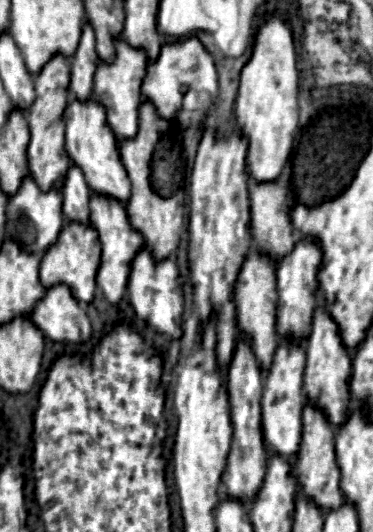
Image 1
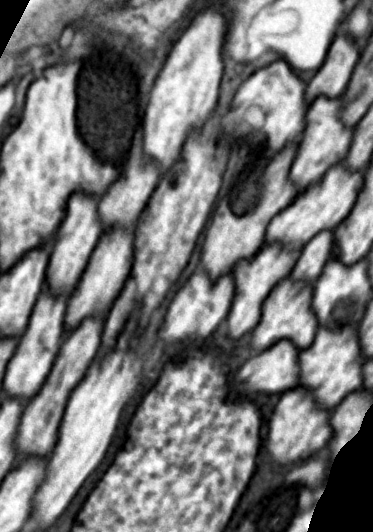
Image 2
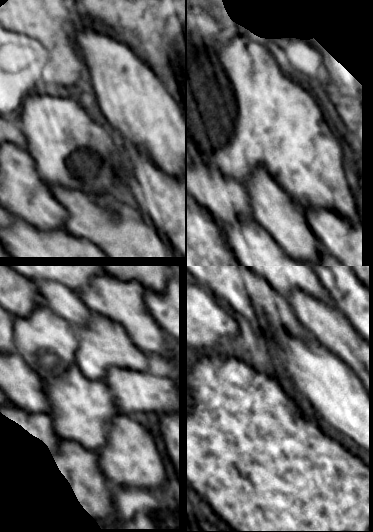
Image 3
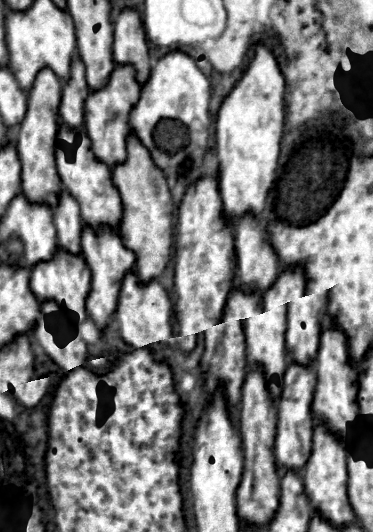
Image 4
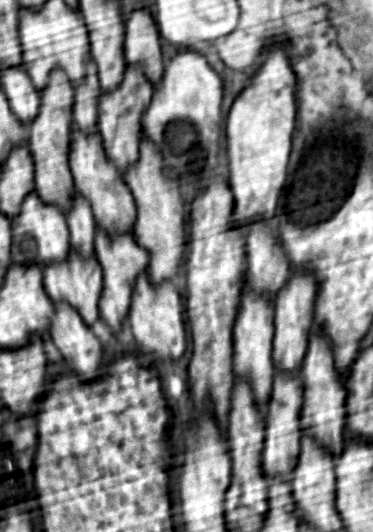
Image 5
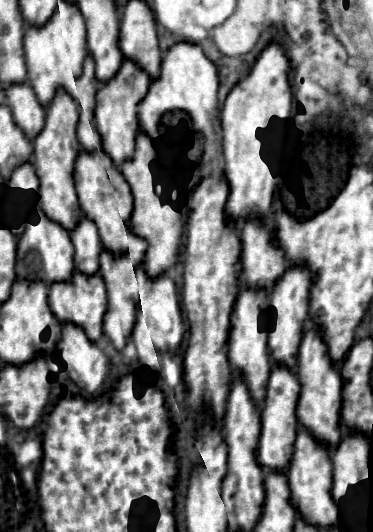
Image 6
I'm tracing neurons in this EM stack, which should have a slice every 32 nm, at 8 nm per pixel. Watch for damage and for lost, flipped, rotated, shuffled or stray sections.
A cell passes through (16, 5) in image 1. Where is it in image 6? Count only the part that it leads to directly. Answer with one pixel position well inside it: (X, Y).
(57, 55)

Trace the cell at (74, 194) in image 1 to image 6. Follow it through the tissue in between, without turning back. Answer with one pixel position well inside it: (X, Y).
(87, 243)

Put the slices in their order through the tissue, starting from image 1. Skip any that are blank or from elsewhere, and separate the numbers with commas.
1, 2, 3, 4, 5, 6

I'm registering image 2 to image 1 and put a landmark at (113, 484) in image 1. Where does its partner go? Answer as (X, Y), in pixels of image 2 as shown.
(153, 494)

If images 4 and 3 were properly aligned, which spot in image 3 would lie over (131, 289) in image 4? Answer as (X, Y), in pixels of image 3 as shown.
(161, 307)

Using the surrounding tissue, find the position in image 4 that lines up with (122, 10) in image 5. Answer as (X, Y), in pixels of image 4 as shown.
(110, 14)

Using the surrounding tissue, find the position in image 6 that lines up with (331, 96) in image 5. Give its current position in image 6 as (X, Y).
(327, 83)

